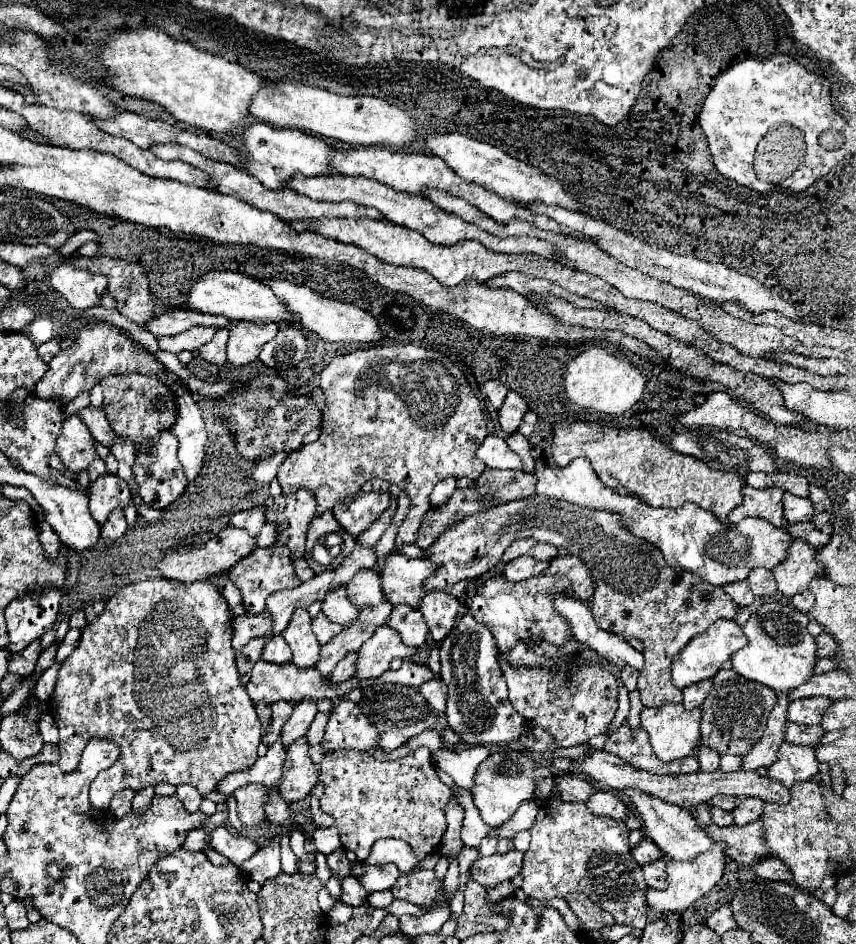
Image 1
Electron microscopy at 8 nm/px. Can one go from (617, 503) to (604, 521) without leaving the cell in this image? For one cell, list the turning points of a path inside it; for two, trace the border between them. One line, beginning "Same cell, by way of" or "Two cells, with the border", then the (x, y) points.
Two cells, with the border (570, 502), (583, 508), (608, 510), (616, 514), (620, 523), (631, 534), (641, 538)

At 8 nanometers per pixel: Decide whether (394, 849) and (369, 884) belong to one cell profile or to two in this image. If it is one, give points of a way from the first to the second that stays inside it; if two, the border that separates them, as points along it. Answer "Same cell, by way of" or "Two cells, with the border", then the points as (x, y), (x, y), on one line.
Two cells, with the border (365, 861), (368, 865), (383, 865), (393, 863), (399, 869), (400, 875)

